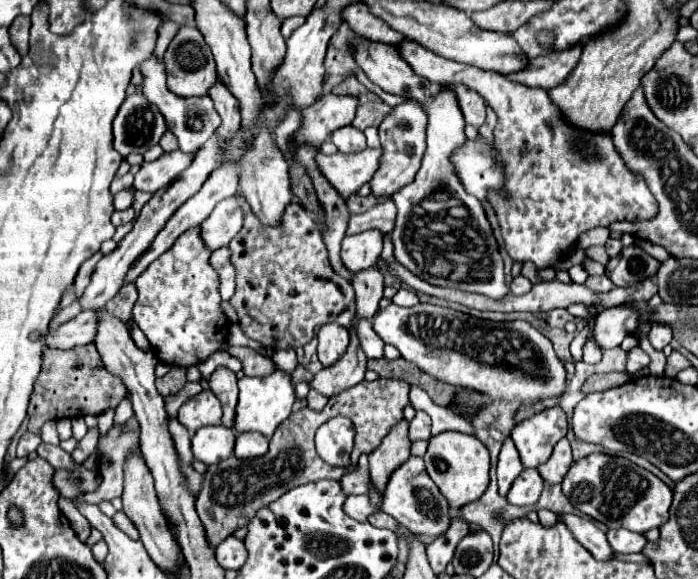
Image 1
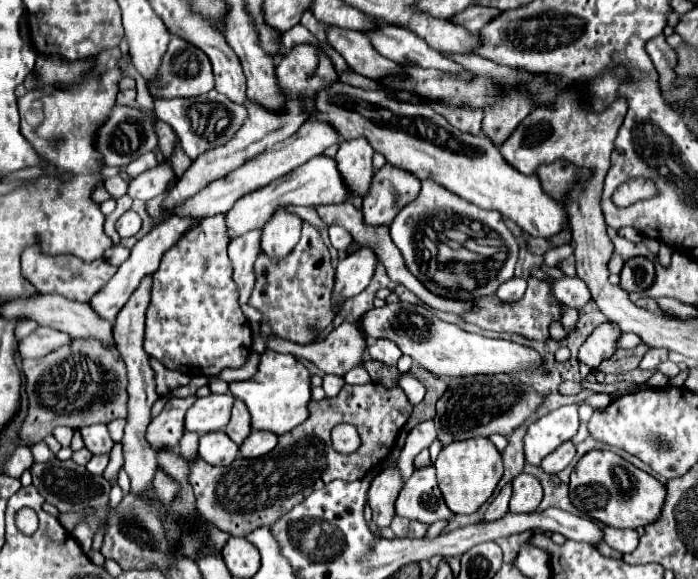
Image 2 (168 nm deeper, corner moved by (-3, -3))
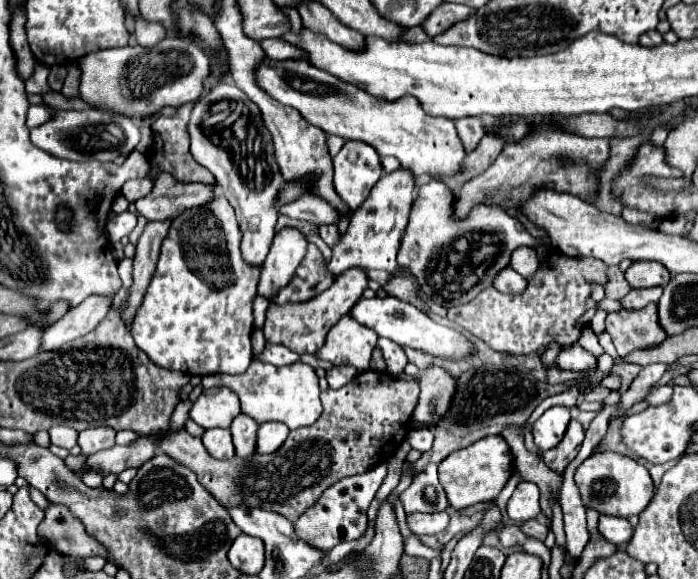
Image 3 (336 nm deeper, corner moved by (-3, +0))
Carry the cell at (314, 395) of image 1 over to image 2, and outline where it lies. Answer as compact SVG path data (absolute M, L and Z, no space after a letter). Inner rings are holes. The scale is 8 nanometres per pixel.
M323 375L323 391L325 391L325 397L333 397L341 387L343 387L343 377L337 377L337 375Z

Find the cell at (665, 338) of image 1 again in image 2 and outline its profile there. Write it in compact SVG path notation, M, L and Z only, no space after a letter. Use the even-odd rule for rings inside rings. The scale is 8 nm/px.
M651 347L647 353L645 353L645 357L643 357L643 361L641 361L641 369L655 369L661 361L665 361L667 359L667 355L669 355L669 351L667 349L663 349L663 347Z

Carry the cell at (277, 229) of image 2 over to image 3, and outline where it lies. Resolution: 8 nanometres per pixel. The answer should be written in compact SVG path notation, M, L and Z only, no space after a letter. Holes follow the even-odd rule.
M281 230L275 236L259 280L259 294L267 298L269 304L273 304L273 296L293 280L305 252L307 242L303 242L303 234L297 230Z

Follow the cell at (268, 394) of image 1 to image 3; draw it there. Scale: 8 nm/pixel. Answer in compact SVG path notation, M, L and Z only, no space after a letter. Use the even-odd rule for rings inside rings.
M253 360L245 374L239 374L239 376L231 376L231 374L205 376L203 388L213 388L213 386L231 388L241 400L243 414L251 416L259 424L263 424L263 422L283 422L283 424L289 426L289 430L295 430L295 428L317 422L317 418L323 412L323 406L321 406L321 400L319 400L317 374L309 364L303 364L303 362L277 368L273 364Z

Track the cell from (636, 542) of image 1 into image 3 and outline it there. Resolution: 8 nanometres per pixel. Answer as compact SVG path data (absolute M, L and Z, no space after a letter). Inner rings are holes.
M601 514L599 516L599 532L603 534L605 540L609 540L613 544L623 544L623 542L629 542L631 540L633 526L629 524L627 518Z

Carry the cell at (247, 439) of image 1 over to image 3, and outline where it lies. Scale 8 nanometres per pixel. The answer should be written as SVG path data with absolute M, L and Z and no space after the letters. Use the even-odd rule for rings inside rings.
M265 422L259 426L257 434L257 452L259 454L271 454L275 452L287 438L289 428L281 422Z

